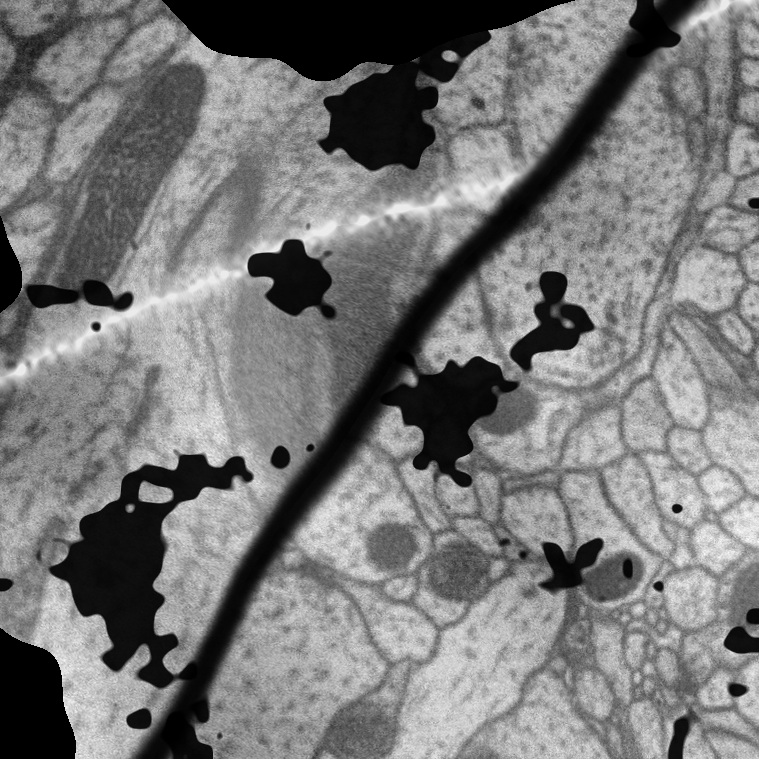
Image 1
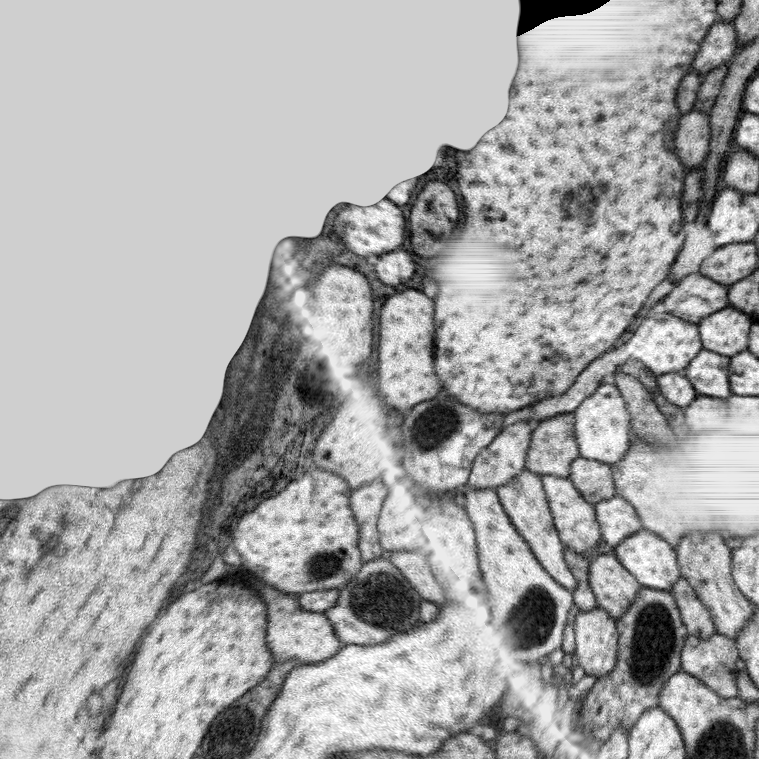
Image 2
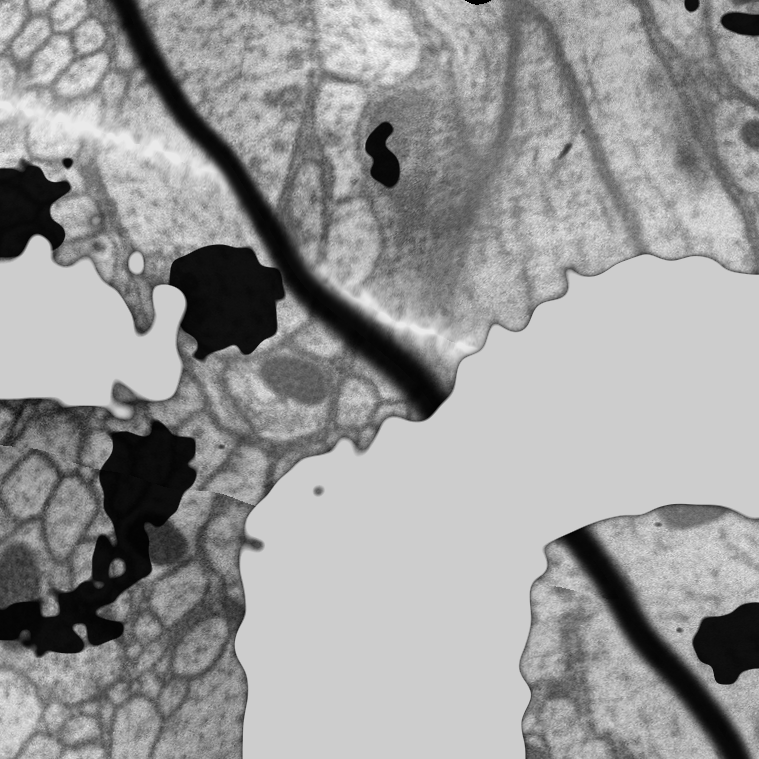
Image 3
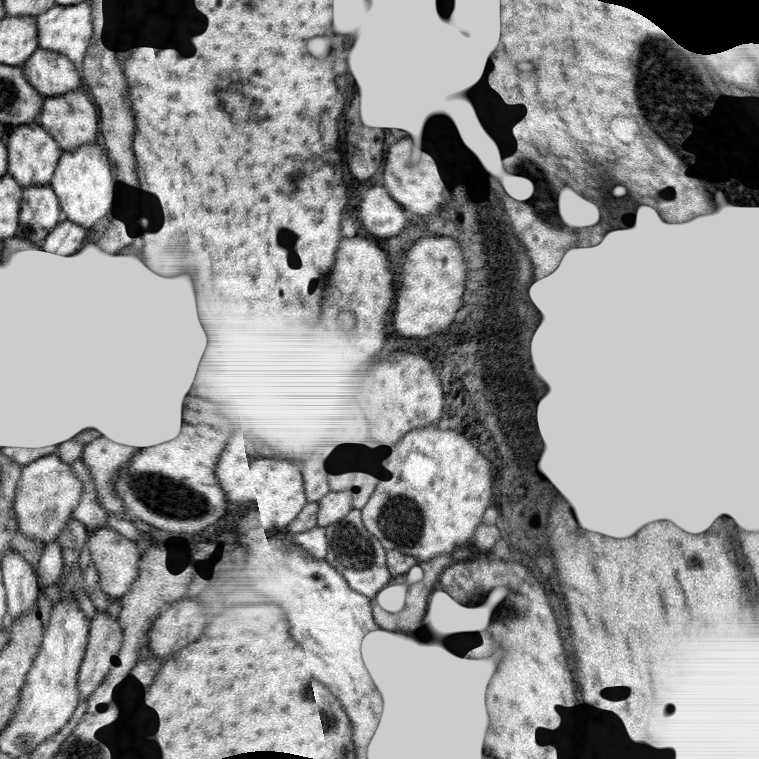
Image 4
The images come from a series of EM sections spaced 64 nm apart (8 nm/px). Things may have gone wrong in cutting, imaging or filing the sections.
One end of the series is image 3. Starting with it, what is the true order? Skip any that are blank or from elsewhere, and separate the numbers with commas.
3, 2, 1, 4

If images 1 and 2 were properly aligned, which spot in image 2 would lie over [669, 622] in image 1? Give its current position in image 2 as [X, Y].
[581, 674]

